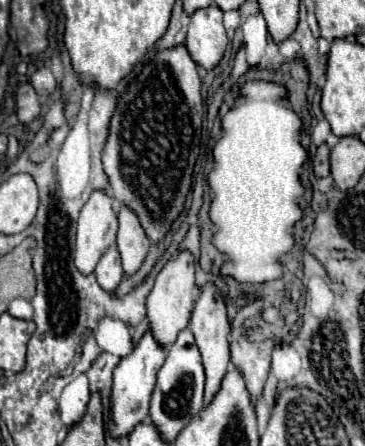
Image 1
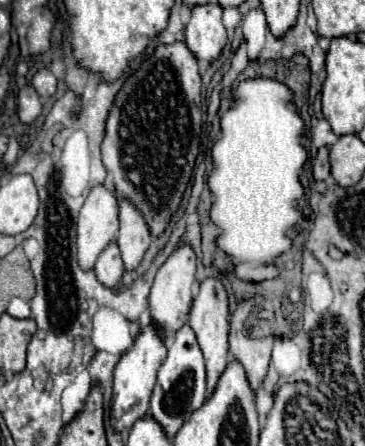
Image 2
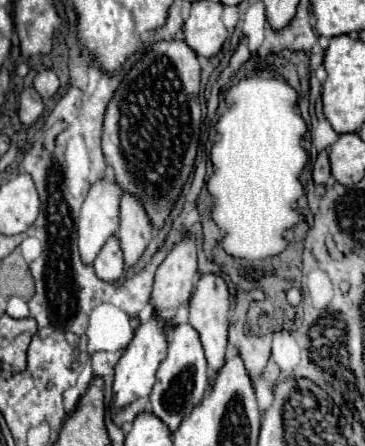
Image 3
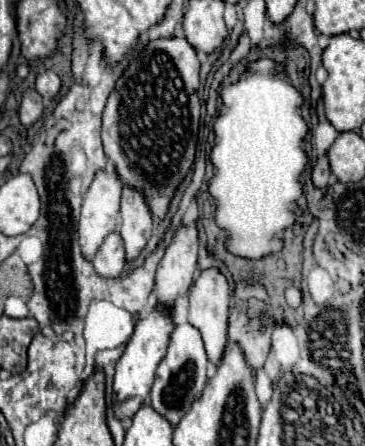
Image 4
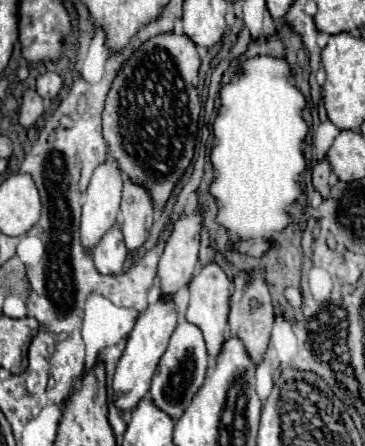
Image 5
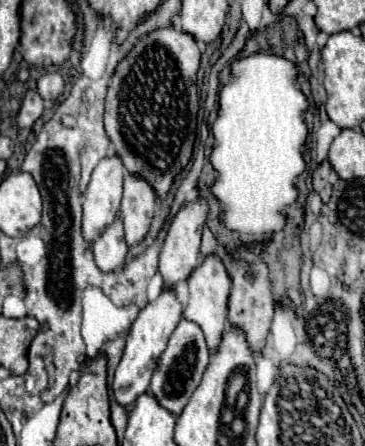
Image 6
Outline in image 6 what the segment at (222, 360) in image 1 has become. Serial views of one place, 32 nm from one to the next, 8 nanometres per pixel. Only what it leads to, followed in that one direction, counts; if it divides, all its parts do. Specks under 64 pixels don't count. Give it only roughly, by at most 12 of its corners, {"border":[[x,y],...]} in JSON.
{"border":[[216,256],[188,278],[184,318],[210,352],[226,330],[230,278]]}

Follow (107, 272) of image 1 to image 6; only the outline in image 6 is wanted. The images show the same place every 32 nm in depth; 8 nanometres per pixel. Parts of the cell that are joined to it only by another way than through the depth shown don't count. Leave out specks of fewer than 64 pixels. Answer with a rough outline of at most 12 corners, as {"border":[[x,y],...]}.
{"border":[[120,220],[92,246],[102,272],[124,266],[128,246]]}

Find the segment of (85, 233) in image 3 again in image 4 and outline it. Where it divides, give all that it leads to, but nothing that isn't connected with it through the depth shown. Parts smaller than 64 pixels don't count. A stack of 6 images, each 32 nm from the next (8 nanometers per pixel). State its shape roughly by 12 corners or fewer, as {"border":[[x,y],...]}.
{"border":[[98,172],[80,216],[80,250],[92,260],[118,228],[122,184]]}

